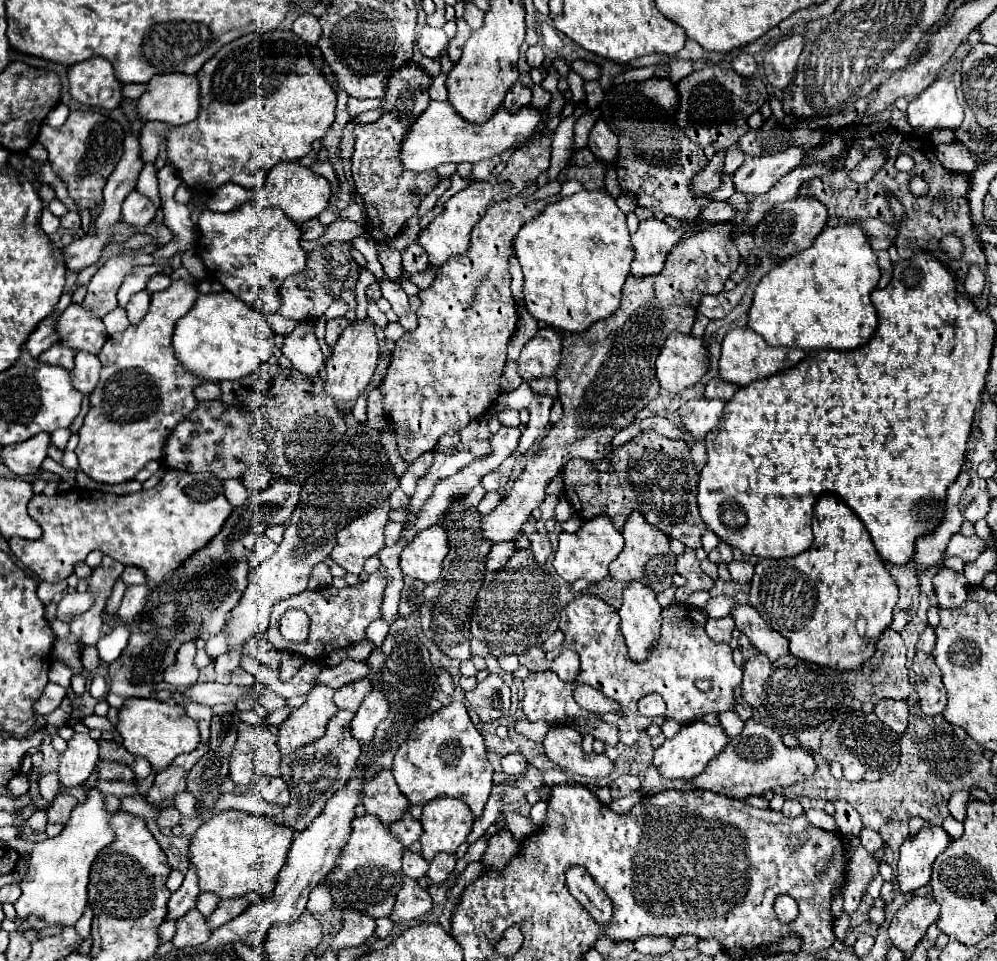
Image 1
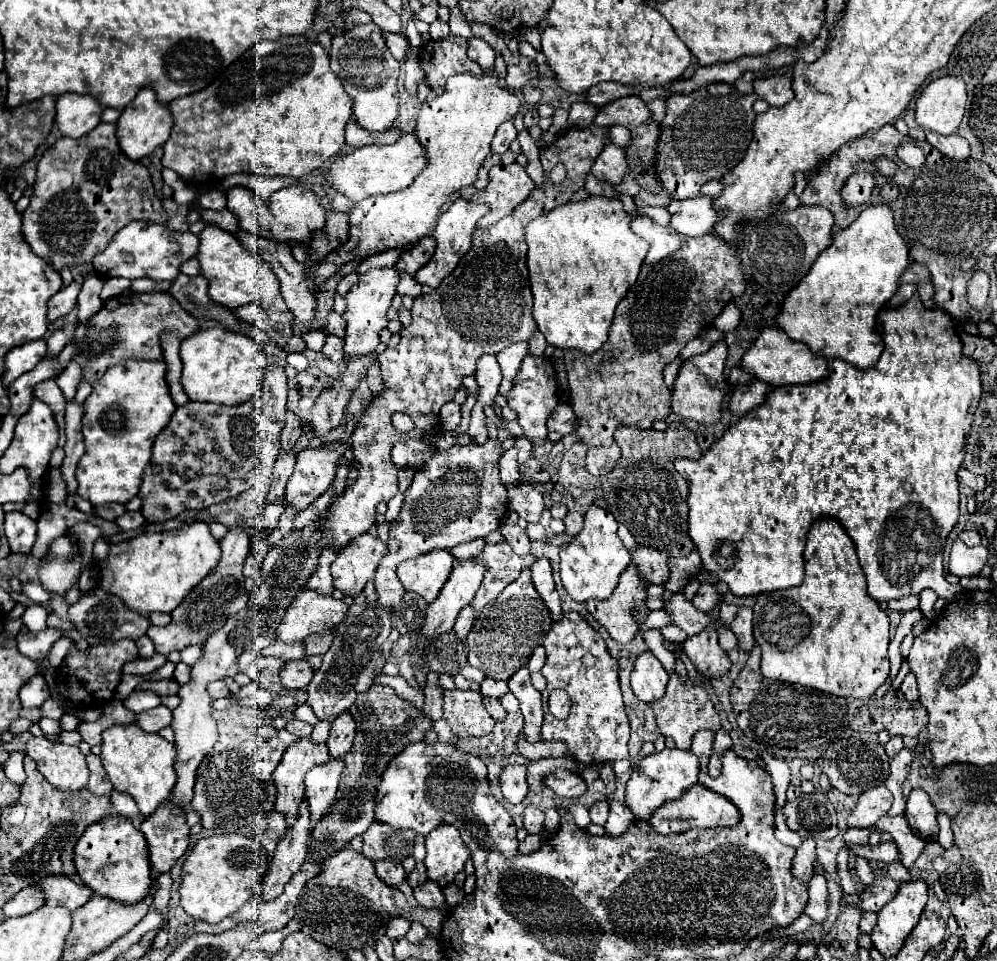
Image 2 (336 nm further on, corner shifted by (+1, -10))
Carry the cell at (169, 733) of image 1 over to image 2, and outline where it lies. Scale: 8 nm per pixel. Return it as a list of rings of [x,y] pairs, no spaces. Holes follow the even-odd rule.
[[[118,724],[110,726],[110,730],[102,732],[102,764],[106,774],[110,776],[116,790],[128,792],[142,816],[150,816],[160,804],[164,804],[176,784],[176,770],[174,770],[174,758],[176,748],[172,742],[164,740],[158,734],[150,734],[140,730],[138,724]]]

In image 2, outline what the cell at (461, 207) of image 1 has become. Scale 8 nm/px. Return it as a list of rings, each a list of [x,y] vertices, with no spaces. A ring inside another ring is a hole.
[[[462,198],[456,200],[456,202],[448,208],[448,212],[444,212],[444,214],[440,216],[438,226],[436,226],[436,230],[434,230],[434,238],[436,238],[436,242],[438,242],[434,256],[430,258],[430,262],[428,262],[426,266],[422,266],[422,268],[416,272],[414,278],[416,278],[418,282],[422,282],[422,284],[428,284],[428,286],[436,288],[436,286],[456,268],[456,264],[460,262],[460,258],[470,250],[470,246],[472,246],[472,232],[474,232],[476,222],[480,220],[480,216],[482,216],[482,214],[478,214],[478,204],[474,204],[474,202],[470,202],[470,200],[462,200]]]

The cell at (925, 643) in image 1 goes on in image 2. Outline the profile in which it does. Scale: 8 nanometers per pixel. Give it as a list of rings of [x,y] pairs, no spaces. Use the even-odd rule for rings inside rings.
[[[912,672],[906,674],[902,686],[900,686],[900,692],[908,698],[908,700],[918,700],[918,690],[916,690],[916,678]]]

